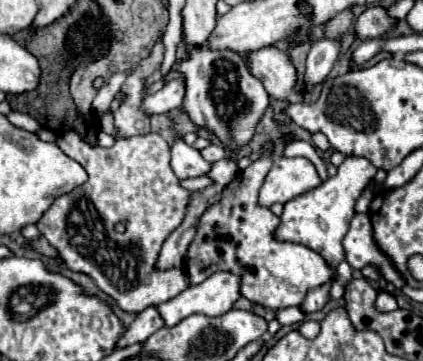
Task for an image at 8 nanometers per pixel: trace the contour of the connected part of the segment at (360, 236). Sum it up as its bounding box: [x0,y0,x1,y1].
[342,213,404,289]

